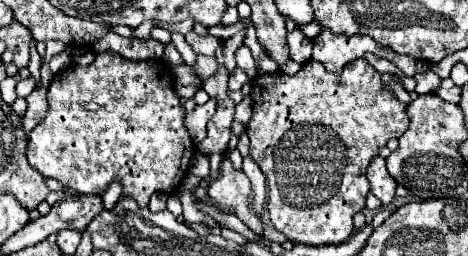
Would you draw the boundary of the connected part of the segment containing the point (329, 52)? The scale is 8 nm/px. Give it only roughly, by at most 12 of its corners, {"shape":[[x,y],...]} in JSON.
{"shape":[[322,29],[312,59],[340,73],[352,59],[372,53],[414,77],[414,59],[380,47],[368,35]]}

